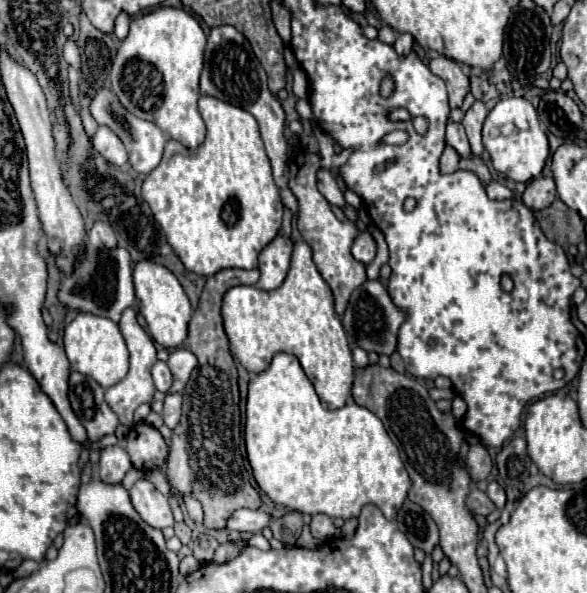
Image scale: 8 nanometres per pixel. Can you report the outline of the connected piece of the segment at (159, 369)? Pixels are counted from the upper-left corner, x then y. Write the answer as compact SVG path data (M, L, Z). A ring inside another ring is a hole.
M156 362L152 366L152 378L154 378L154 384L160 392L168 392L170 386L172 386L172 372L168 368L166 362Z

